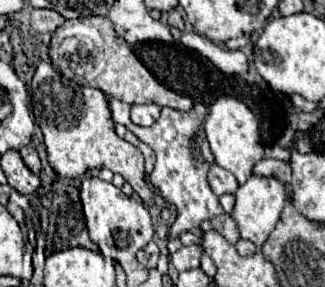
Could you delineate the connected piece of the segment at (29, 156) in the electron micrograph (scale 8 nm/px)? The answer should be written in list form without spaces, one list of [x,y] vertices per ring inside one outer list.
[[[24,146],[24,148],[20,148],[20,154],[22,154],[24,164],[26,164],[34,174],[38,174],[42,166],[40,166],[40,158],[38,158],[36,148],[34,148],[34,146]]]

